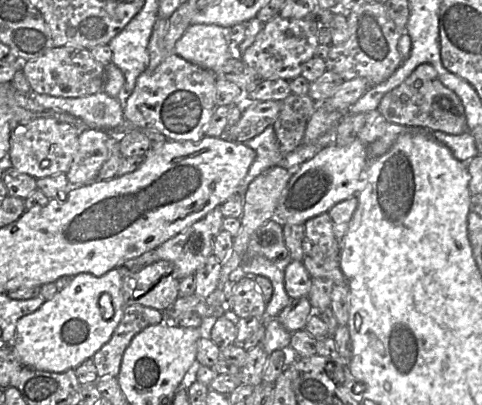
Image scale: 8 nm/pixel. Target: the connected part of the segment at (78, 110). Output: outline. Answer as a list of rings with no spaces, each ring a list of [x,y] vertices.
[[[104,90],[77,98],[55,97],[39,93],[30,95],[35,102],[46,108],[60,110],[81,119],[89,129],[115,132],[125,123],[120,100],[110,97]]]

